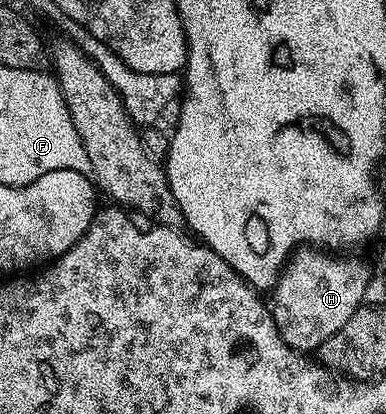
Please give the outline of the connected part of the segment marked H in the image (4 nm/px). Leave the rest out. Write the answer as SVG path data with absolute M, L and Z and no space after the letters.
M303 245L290 256L290 260L282 269L282 276L272 289L272 314L274 324L280 333L280 337L293 351L303 353L317 352L328 337L342 329L354 312L365 302L364 295L370 281L370 271L367 265L352 257L327 253L322 249L315 249L309 245Z

